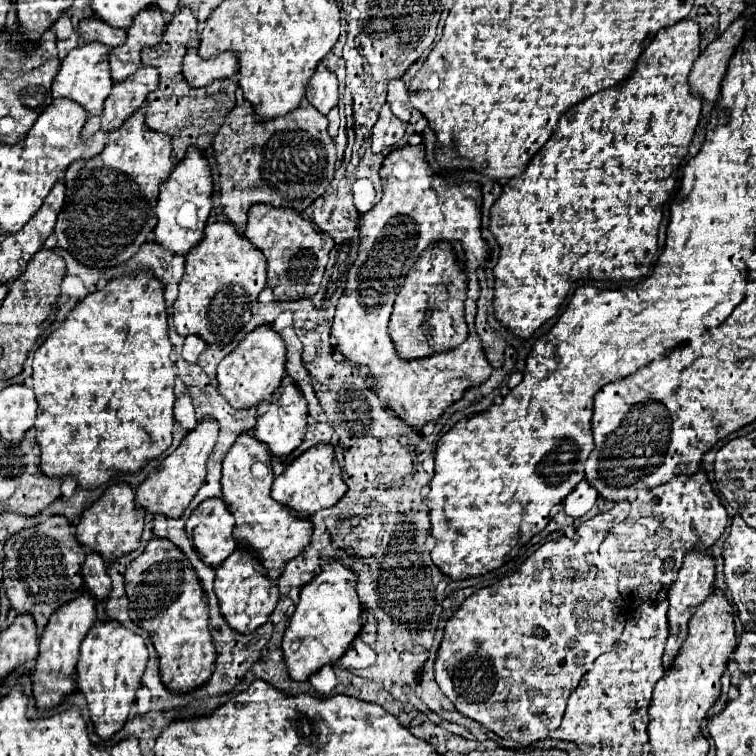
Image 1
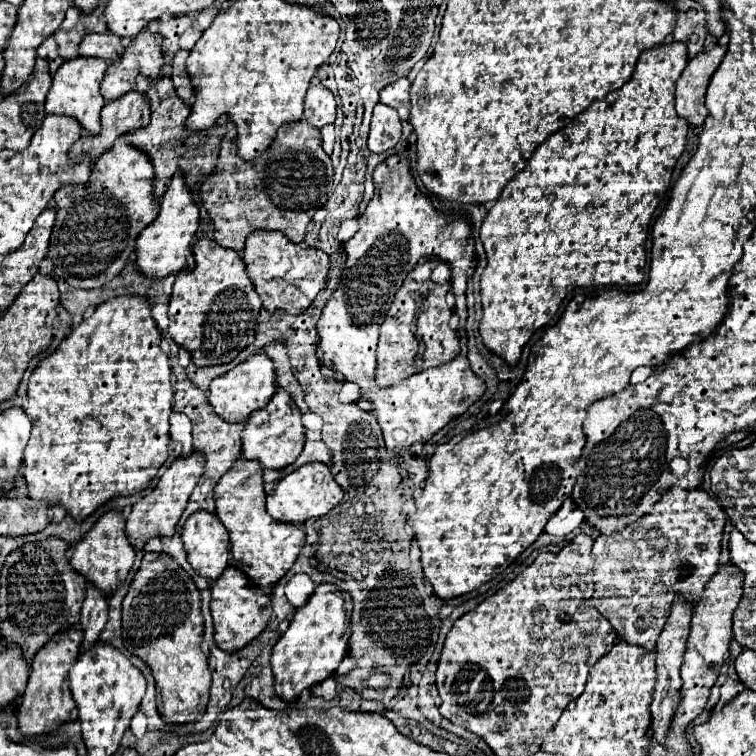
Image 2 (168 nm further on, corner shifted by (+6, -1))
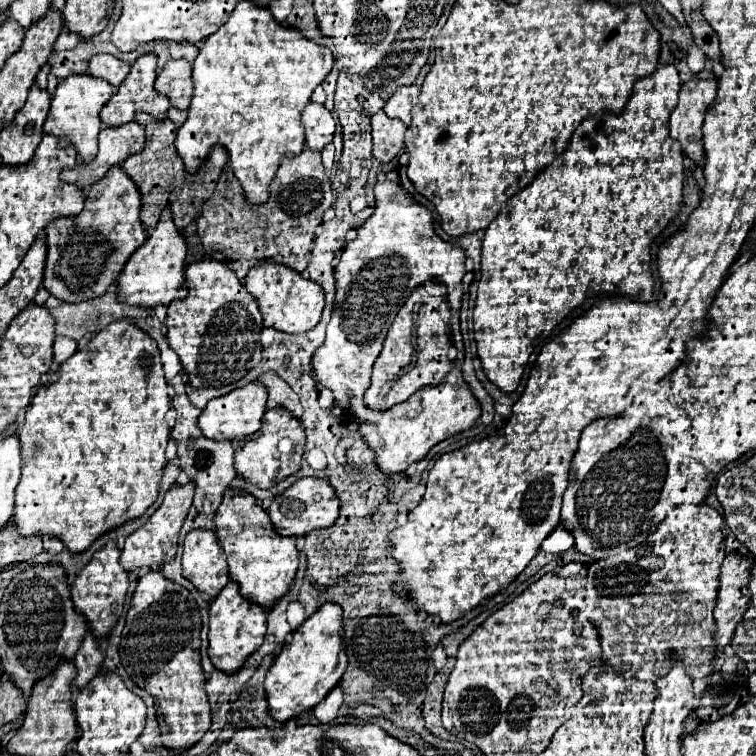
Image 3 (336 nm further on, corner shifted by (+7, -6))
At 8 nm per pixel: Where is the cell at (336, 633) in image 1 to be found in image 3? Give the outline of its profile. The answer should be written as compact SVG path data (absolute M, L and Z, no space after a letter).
M325 602L293 632L291 644L283 646L281 654L275 656L275 662L267 670L265 692L267 692L271 716L279 722L287 722L289 718L317 706L339 684L339 680L347 668L347 656L341 654L341 650L343 650L343 608L335 602Z

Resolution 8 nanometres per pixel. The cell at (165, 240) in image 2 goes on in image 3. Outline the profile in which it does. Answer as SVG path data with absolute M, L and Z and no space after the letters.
M169 206L161 214L159 224L149 234L143 246L139 246L129 262L125 264L121 276L119 276L119 298L125 304L137 304L153 308L157 304L169 304L177 298L185 298L185 254L187 254L187 242L185 236L177 230Z

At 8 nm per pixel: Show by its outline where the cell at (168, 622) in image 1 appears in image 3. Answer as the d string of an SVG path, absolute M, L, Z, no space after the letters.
M151 570L143 578L139 578L137 590L133 592L131 598L129 612L125 616L119 656L123 668L133 678L133 682L145 688L155 698L155 710L157 710L163 746L175 752L187 750L189 746L199 742L201 736L211 726L211 712L209 712L209 702L205 692L205 672L201 668L201 656L199 656L199 646L201 646L199 632L201 632L201 614L195 598L187 588L165 578L159 570Z

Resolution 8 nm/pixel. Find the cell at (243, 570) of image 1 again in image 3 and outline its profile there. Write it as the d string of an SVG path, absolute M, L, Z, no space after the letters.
M229 582L211 602L209 616L211 616L209 620L209 658L217 670L237 672L247 660L247 656L251 656L263 644L267 612L263 606L257 606L241 598L241 592L237 590L237 582Z

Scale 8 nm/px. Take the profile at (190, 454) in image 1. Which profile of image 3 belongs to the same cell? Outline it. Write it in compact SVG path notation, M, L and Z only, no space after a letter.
M187 482L183 486L179 484L173 484L167 492L165 492L165 498L163 498L163 504L155 510L155 514L139 528L135 530L133 534L127 536L125 540L125 546L121 550L121 566L125 570L139 570L143 566L149 566L149 568L157 568L153 564L163 564L163 562L169 562L173 560L175 552L177 552L177 542L179 542L179 530L181 530L181 524L189 512L189 506L193 502L193 482Z

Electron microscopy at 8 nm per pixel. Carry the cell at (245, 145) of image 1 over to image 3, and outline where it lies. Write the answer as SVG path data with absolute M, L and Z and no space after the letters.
M305 146L301 154L281 158L279 170L269 186L269 200L263 204L247 202L241 182L233 176L231 164L227 164L221 172L213 198L203 202L201 214L195 222L207 256L225 262L239 280L243 280L249 268L253 268L261 258L273 258L297 272L305 272L305 254L309 252L313 232L333 202L331 180L321 164L321 152Z

